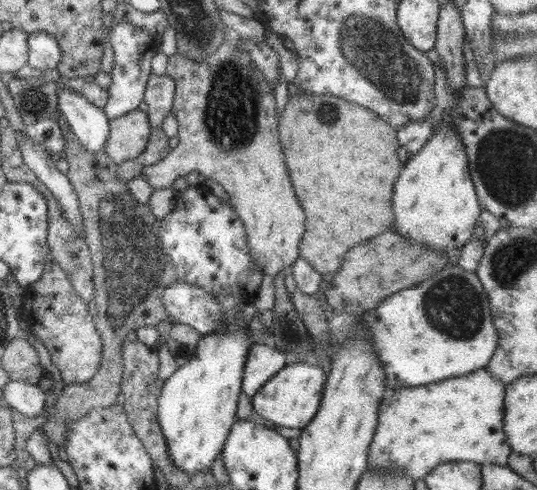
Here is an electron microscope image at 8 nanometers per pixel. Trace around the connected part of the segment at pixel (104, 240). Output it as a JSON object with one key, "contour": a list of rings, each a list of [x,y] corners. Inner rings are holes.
{"contour":[[[62,116],[57,123],[66,141],[65,150],[62,152],[65,154],[64,159],[69,165],[66,175],[78,195],[85,242],[91,252],[95,288],[93,301],[97,305],[97,311],[93,314],[93,321],[102,339],[101,365],[96,374],[89,381],[64,385],[53,413],[42,424],[47,440],[58,448],[58,446],[65,446],[65,432],[75,420],[85,417],[92,409],[108,408],[117,403],[118,395],[122,391],[123,360],[121,352],[126,341],[125,337],[141,326],[163,327],[162,320],[169,317],[169,312],[163,307],[162,293],[167,286],[177,281],[177,276],[169,254],[166,254],[166,249],[160,238],[161,220],[152,214],[148,205],[137,203],[134,200],[126,184],[118,178],[117,165],[107,155],[88,153]]]}

